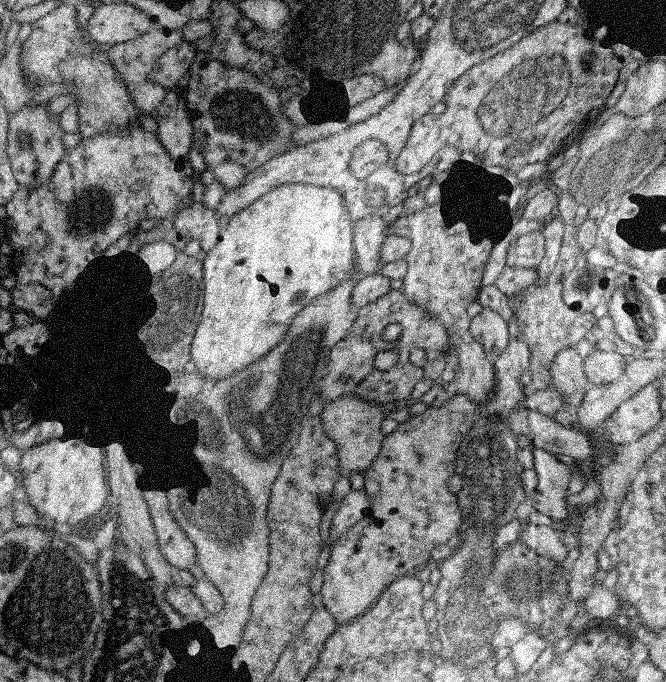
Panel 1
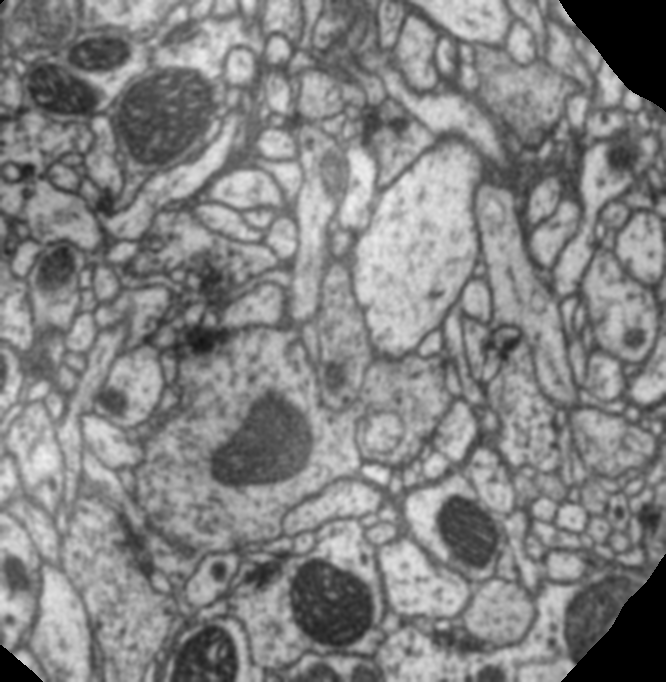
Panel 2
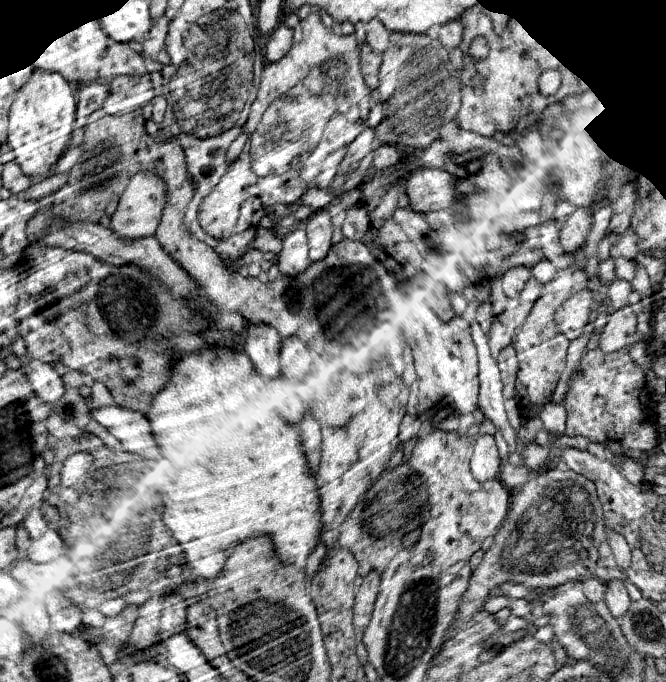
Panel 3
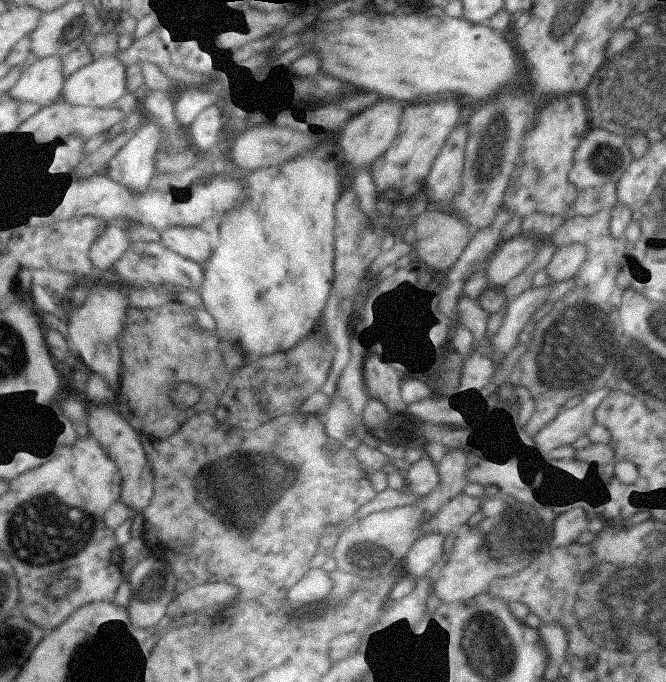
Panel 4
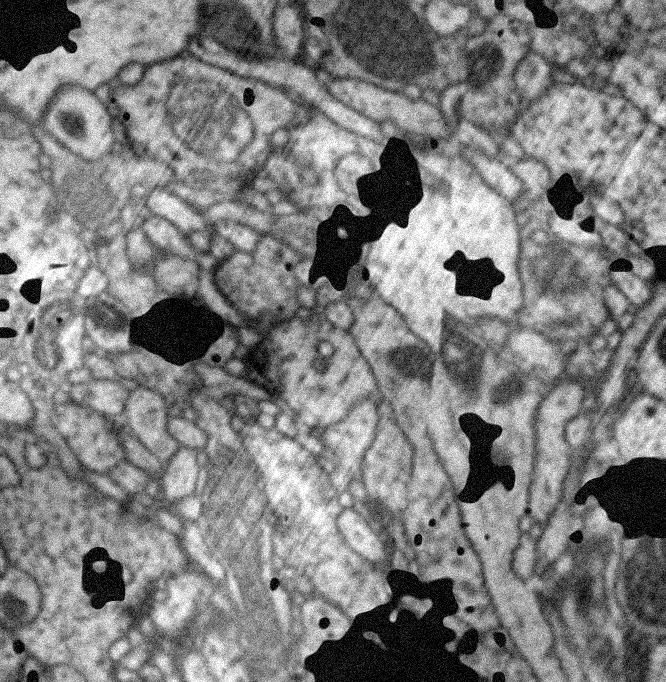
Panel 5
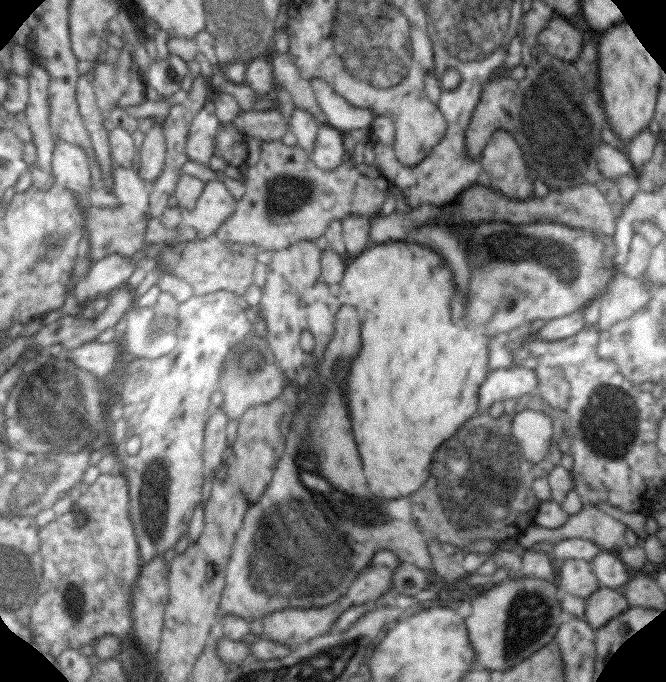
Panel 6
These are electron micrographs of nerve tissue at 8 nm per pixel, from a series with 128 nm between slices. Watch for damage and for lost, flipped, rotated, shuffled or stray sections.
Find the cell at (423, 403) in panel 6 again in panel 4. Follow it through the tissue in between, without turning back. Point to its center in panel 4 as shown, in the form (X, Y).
(280, 273)

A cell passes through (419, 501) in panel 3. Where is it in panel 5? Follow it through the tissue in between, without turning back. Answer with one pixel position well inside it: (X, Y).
(349, 440)

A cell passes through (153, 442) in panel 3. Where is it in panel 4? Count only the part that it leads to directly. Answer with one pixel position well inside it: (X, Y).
(191, 245)

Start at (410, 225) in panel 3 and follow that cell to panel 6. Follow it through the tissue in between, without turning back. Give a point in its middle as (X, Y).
(266, 126)

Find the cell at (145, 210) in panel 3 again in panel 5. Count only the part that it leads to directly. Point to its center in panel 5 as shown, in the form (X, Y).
(412, 116)

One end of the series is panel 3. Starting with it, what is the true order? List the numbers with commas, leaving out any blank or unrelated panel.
3, 6, 1, 5, 2, 4

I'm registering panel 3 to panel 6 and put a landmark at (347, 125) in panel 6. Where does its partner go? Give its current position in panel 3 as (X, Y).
(281, 214)

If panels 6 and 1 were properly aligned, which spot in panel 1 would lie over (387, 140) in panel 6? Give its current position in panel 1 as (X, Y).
(434, 166)

